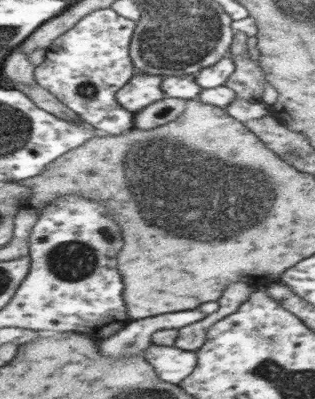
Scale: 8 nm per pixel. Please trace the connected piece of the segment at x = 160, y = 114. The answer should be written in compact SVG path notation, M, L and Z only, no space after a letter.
M167 98L135 113L135 126L141 130L151 130L175 120L185 110L186 101L181 98Z

